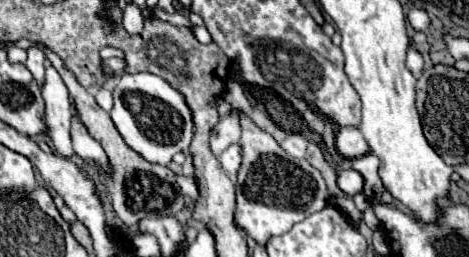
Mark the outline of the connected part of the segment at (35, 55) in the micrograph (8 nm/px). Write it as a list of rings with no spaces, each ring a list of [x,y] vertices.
[[[31,46],[27,50],[27,62],[25,62],[25,66],[31,70],[31,74],[35,76],[39,86],[43,86],[43,78],[45,78],[45,66],[43,66],[43,62],[45,62],[43,52],[37,46]]]

